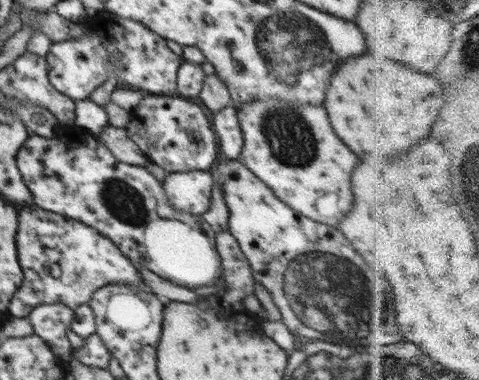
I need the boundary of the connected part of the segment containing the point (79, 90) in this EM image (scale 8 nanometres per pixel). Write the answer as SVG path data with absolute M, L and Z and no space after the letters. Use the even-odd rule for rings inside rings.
M94 21L89 23L90 27L85 37L76 37L61 43L52 43L45 55L51 85L59 93L69 96L74 101L88 99L89 95L102 85L109 76L105 64L111 55L106 52L101 37L93 32L93 23Z

